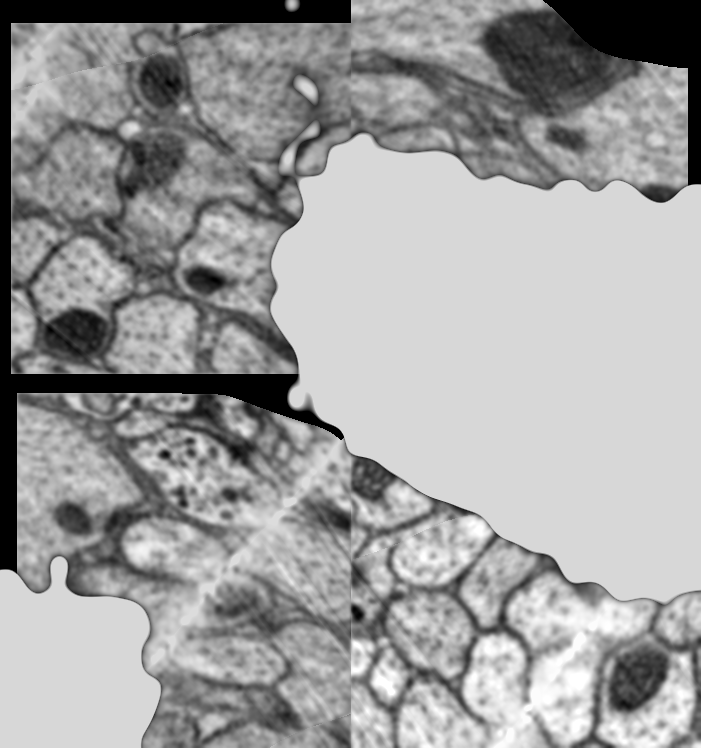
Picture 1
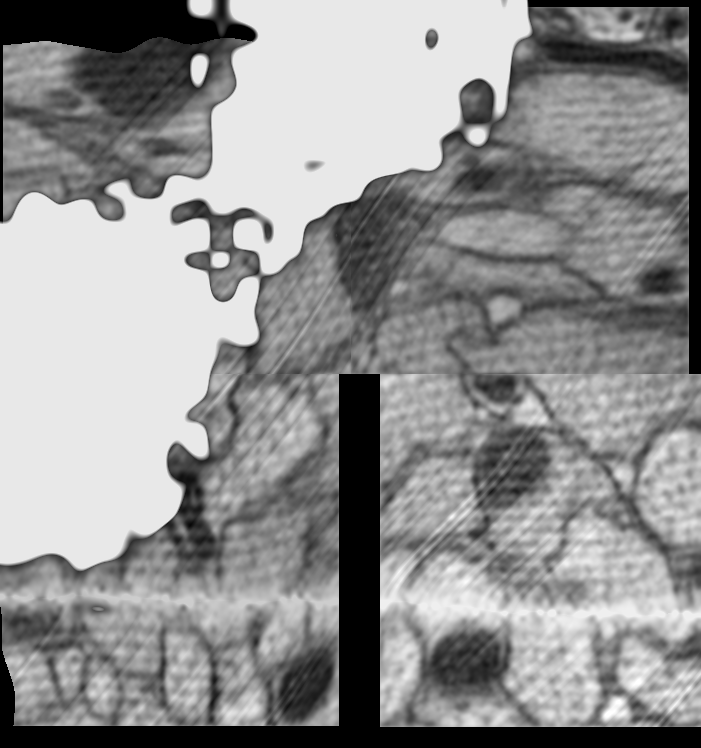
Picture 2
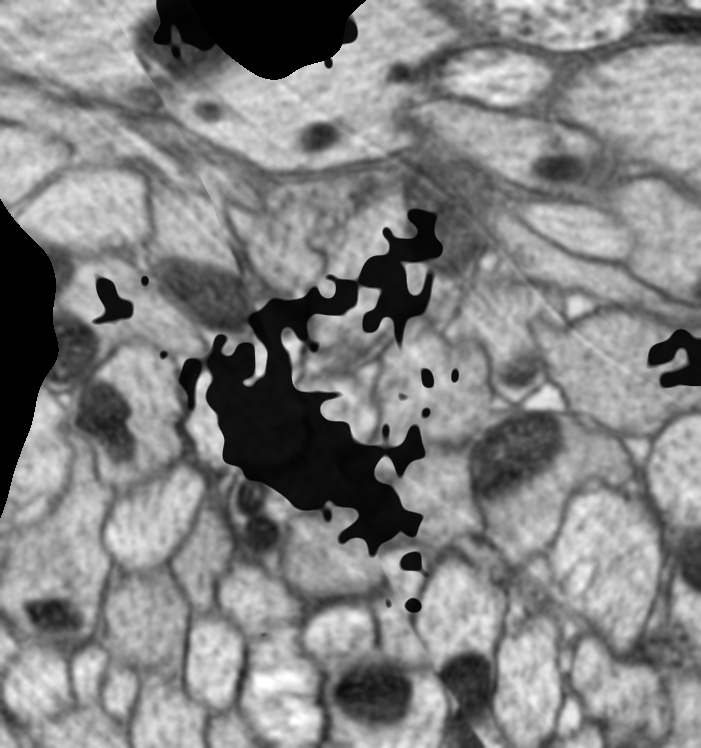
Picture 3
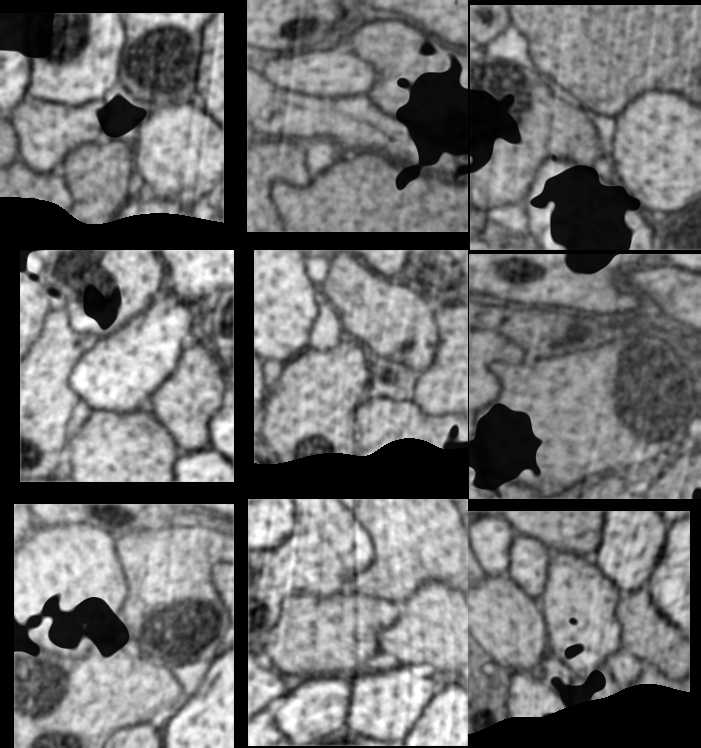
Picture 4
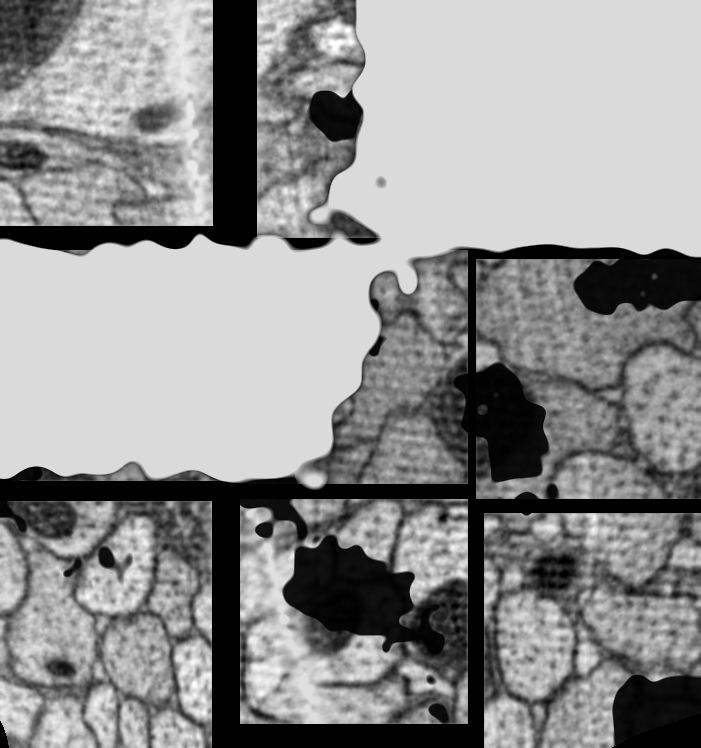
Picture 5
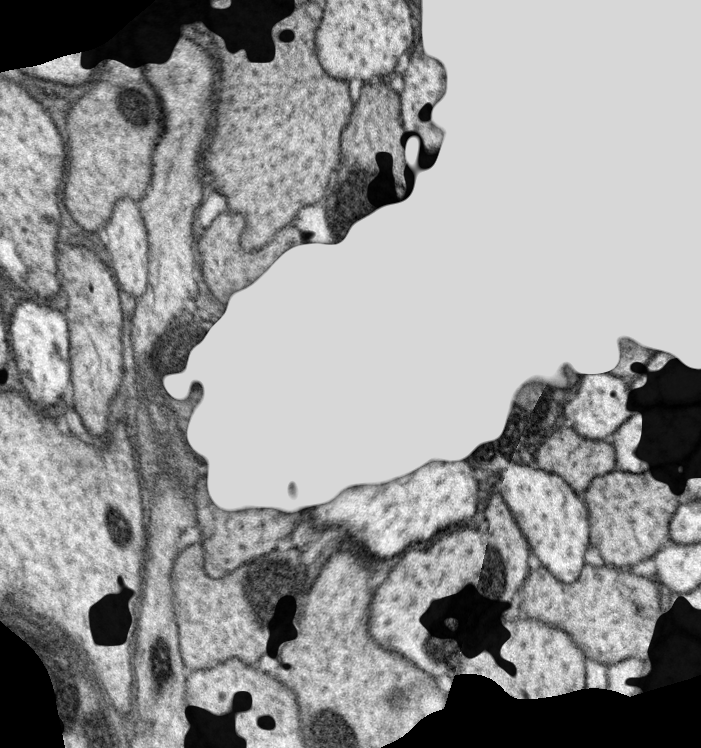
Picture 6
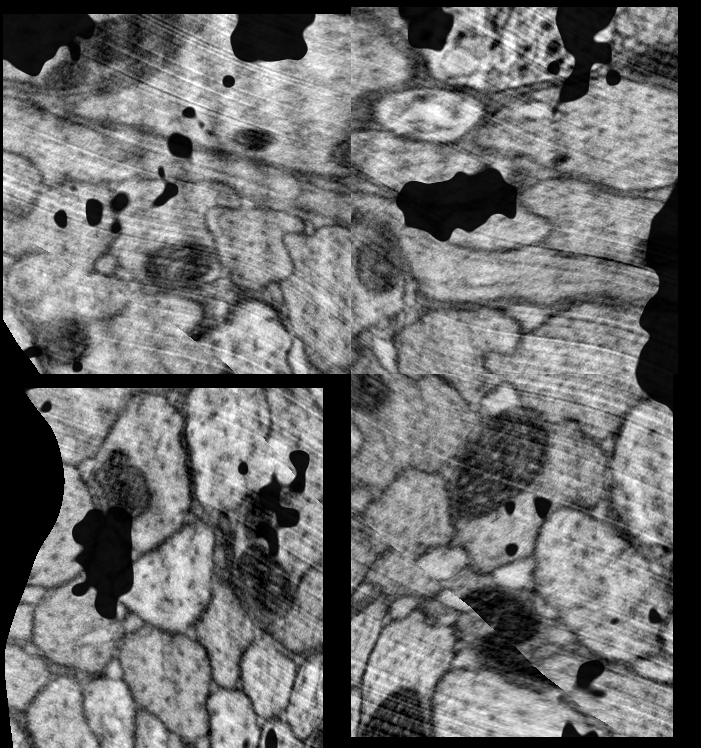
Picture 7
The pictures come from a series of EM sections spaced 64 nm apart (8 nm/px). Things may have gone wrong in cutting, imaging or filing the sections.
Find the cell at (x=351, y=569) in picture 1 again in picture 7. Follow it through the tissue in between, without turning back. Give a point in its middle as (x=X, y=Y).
(x=79, y=622)

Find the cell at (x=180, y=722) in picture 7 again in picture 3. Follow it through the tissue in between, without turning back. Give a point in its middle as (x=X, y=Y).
(x=156, y=631)

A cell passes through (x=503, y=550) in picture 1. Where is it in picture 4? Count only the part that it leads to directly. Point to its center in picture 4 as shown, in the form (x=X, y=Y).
(x=197, y=392)

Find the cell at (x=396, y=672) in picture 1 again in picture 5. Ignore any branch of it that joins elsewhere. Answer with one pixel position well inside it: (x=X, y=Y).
(x=135, y=728)

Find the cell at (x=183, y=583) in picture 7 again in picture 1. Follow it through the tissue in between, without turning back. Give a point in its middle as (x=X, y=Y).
(x=433, y=557)

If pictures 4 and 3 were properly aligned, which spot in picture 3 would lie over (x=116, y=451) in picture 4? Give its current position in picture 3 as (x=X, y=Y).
(x=142, y=622)

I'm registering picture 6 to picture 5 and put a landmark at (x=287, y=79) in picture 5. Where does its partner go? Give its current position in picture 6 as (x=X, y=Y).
(x=85, y=415)

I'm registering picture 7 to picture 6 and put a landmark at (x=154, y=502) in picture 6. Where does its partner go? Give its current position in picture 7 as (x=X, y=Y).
(x=283, y=175)

